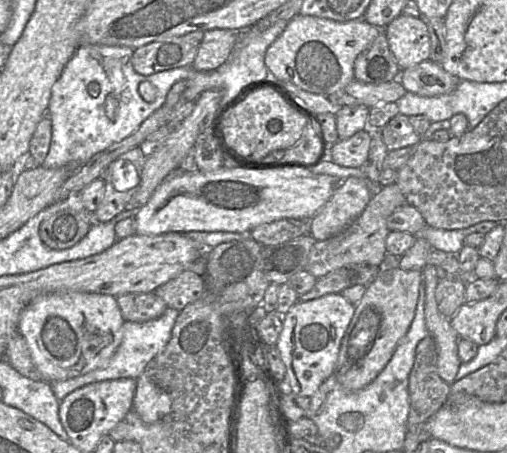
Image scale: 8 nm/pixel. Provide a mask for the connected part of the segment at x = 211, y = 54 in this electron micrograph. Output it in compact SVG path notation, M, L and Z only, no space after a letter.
M232 30L205 31L192 68L196 71L210 71L222 65L229 58L238 37L239 33Z

